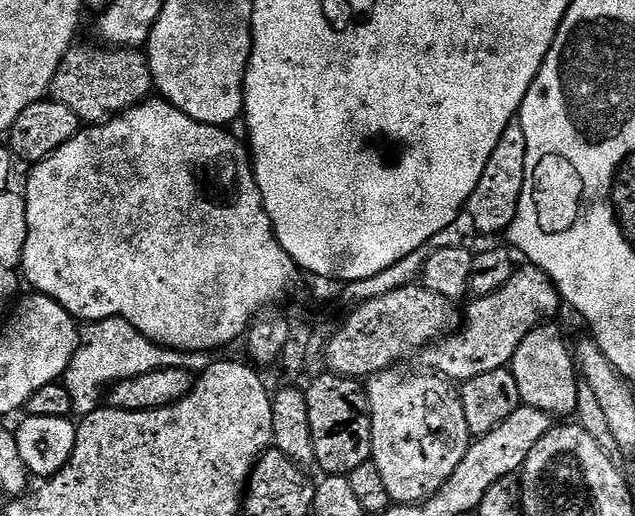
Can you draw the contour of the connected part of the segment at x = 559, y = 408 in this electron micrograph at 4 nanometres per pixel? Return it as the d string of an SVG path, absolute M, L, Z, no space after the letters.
M540 325L532 329L517 345L517 353L512 357L509 369L517 377L520 400L533 409L541 409L547 415L575 415L579 396L580 376L573 358L572 348L567 347L563 335L555 325Z

